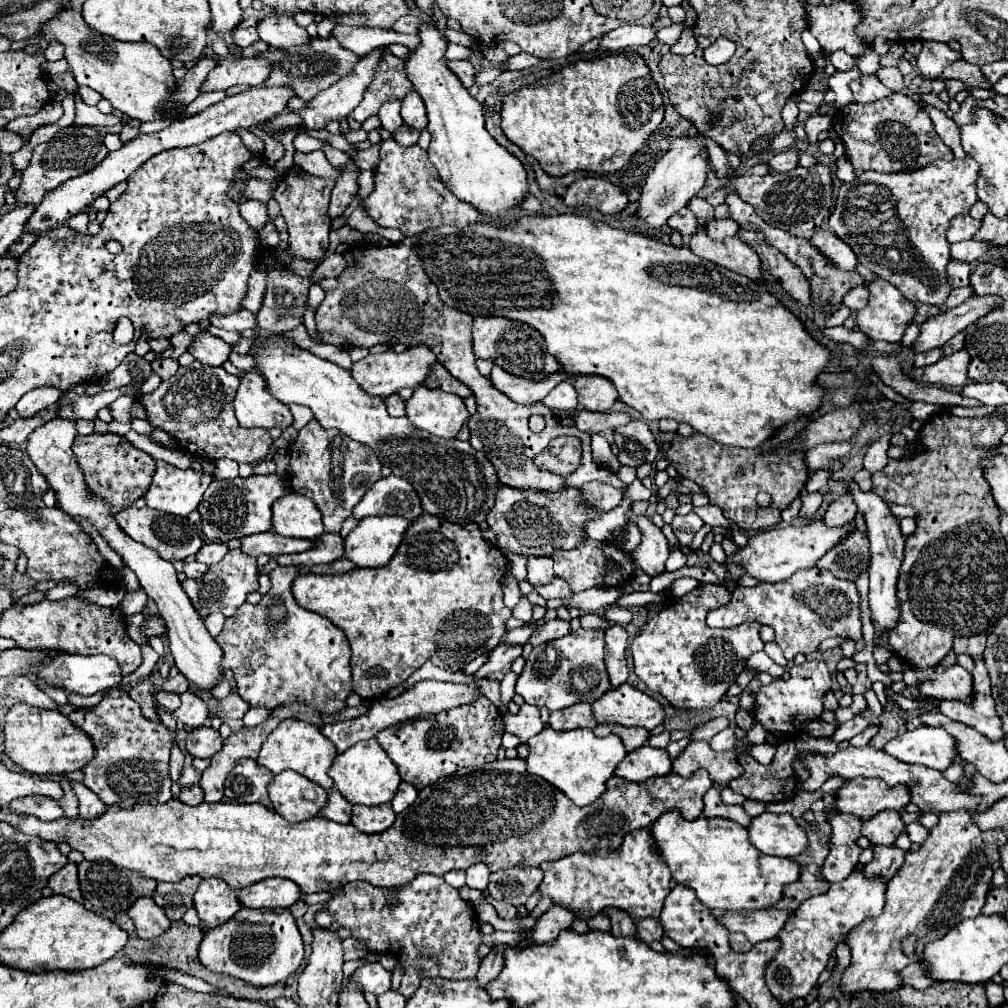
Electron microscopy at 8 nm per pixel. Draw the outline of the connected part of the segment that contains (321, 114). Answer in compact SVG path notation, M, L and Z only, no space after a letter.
M379 49L365 55L353 75L347 75L333 87L317 93L311 101L307 101L307 107L297 111L305 123L307 129L325 129L331 121L341 121L349 117L349 113L361 103L363 91L373 79L375 67L381 59Z

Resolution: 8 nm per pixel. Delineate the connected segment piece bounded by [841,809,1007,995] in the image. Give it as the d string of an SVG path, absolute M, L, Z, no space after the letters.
M965 809L939 813L939 823L929 829L929 837L917 851L905 853L901 871L887 883L883 913L865 919L865 923L849 933L847 945L851 949L851 965L843 973L843 995L851 995L859 989L893 991L901 987L899 971L915 963L915 959L901 955L901 939L905 935L917 935L917 943L923 947L945 935L945 931L955 927L961 919L977 917L985 905L993 877L991 865L999 861L999 849L1005 843L1007 839L1001 829L981 831Z

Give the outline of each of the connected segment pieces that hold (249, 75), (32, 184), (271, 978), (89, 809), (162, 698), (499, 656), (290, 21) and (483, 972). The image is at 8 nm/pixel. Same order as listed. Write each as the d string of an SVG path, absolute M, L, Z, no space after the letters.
M257 57L249 59L223 59L207 75L201 85L201 93L209 91L227 91L233 85L245 83L249 87L261 87L269 77L269 63L261 63Z
M71 125L69 129L61 129L51 141L41 143L33 149L33 157L31 157L29 167L21 171L21 185L15 191L15 201L21 205L39 207L45 193L53 191L55 187L59 187L61 183L65 183L71 177L77 177L77 175L91 171L93 167L97 167L105 159L107 153L109 151L103 145L103 135L97 129L77 127L77 125Z
M239 909L229 923L205 929L199 959L213 973L231 975L263 987L287 981L297 971L303 961L303 941L289 909Z
M73 783L73 791L79 797L79 815L83 819L101 817L107 811L105 803L101 803L101 799L93 791L89 791L83 783Z
M157 691L157 703L165 709L165 711L169 711L169 713L173 713L177 707L179 707L179 703L181 703L181 699L179 699L179 695L177 693L167 693L167 691Z
M499 643L491 653L489 653L489 663L485 663L477 673L479 677L487 677L489 673L501 671L503 667L511 665L517 657L521 657L523 653L523 645L507 645L507 643Z
M285 13L265 15L257 23L257 33L259 39L271 47L295 47L309 41L307 31L299 27L291 15Z
M491 949L491 953L481 961L479 973L477 973L477 981L481 983L481 987L485 987L489 981L493 981L503 967L503 953Z

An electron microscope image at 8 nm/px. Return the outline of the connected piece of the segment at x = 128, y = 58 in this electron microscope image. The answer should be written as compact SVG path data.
M63 7L53 19L41 25L39 33L47 43L57 41L65 47L65 59L79 85L101 93L115 109L139 121L171 119L177 113L159 113L157 107L175 91L171 63L149 43L123 43L93 31L71 7Z

